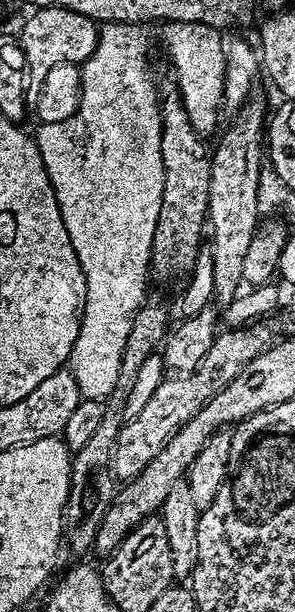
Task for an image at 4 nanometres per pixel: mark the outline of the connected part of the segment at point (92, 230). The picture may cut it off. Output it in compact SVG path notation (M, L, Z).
M106 22L99 27L96 36L96 47L90 57L82 64L80 72L80 107L76 114L70 116L65 122L45 122L34 134L36 147L40 149L40 155L44 161L44 167L48 173L48 179L56 193L56 199L62 212L64 230L70 236L70 244L74 244L74 252L82 264L84 273L84 287L86 288L86 300L82 304L82 317L78 340L72 349L71 372L76 377L76 383L80 389L81 399L98 398L107 399L114 392L114 384L118 384L118 368L122 364L122 354L126 348L126 338L130 336L130 328L134 316L140 311L140 307L146 301L144 289L150 279L150 263L152 260L152 241L154 240L154 224L158 224L158 208L162 204L162 188L164 187L164 165L162 164L162 128L160 127L160 102L158 94L156 98L156 86L148 75L148 38L143 34L139 25L130 22Z

